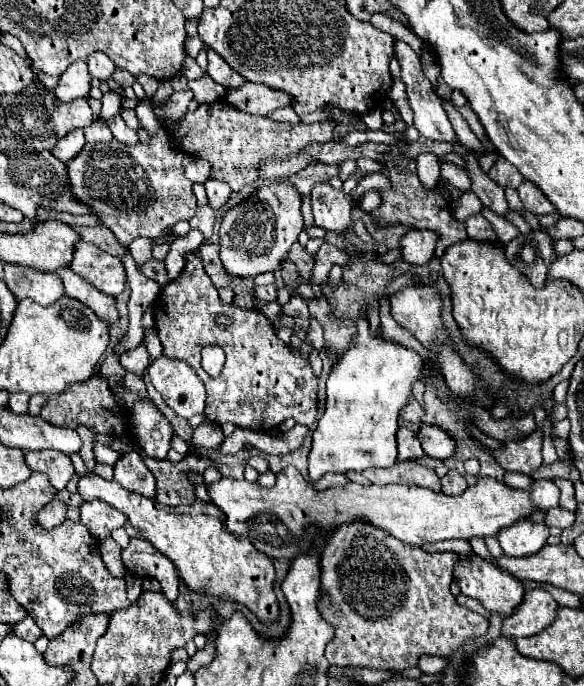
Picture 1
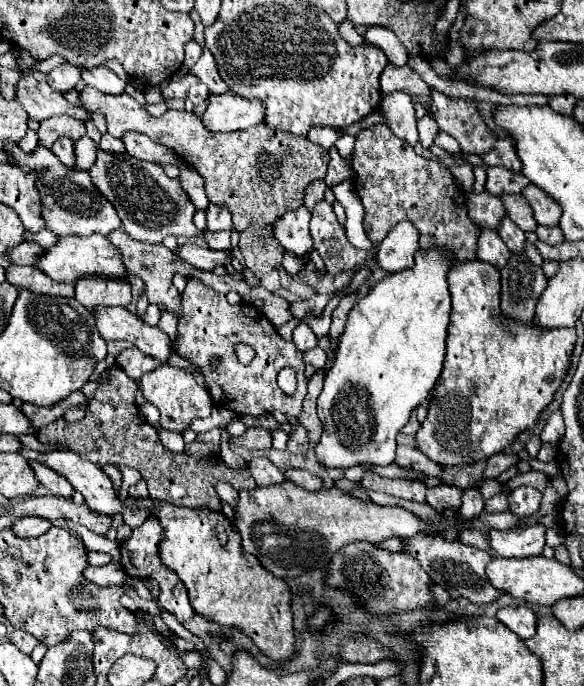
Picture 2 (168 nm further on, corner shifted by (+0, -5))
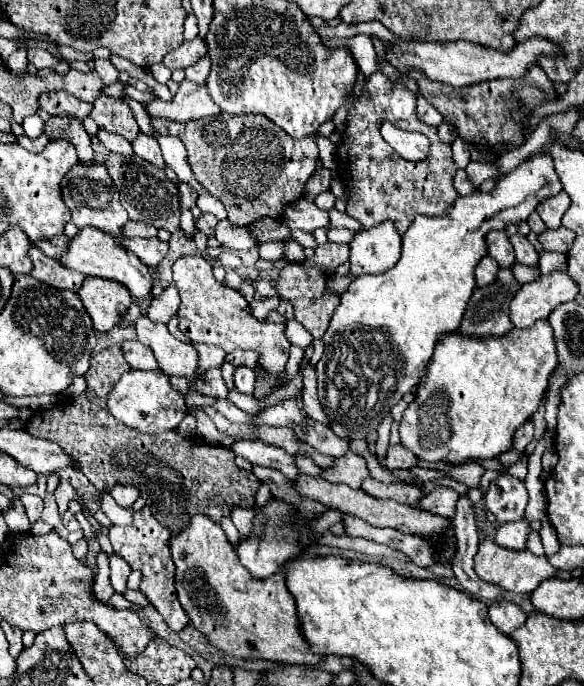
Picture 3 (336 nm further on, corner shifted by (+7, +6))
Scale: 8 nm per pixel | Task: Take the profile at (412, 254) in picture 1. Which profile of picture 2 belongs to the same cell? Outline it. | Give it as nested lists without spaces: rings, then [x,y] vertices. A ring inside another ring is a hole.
[[[408,221],[396,223],[378,247],[378,265],[388,273],[404,271],[414,265],[414,253],[418,249],[418,231]]]

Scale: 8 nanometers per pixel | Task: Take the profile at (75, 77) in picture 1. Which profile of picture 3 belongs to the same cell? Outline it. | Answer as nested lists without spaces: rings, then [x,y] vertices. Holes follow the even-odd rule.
[[[29,48],[27,50],[27,58],[33,66],[37,66],[39,70],[43,68],[53,68],[55,64],[59,64],[61,60],[57,56],[53,56],[49,50],[43,50],[43,48]]]

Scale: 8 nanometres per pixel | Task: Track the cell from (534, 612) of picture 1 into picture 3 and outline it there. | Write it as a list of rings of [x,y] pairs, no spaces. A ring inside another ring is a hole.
[[[493,600],[489,604],[489,618],[491,622],[505,634],[511,634],[515,628],[519,628],[521,624],[525,624],[527,620],[527,614],[523,612],[523,608],[515,602],[509,602],[509,600],[503,600],[503,602],[497,602]]]

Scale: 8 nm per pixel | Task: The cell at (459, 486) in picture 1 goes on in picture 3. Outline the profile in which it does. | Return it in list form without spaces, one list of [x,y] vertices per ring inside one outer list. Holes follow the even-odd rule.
[[[437,486],[435,490],[431,490],[421,506],[433,514],[439,514],[439,516],[445,516],[445,518],[453,518],[453,508],[455,508],[455,502],[457,502],[459,494],[453,490],[453,488],[447,488],[447,486]]]

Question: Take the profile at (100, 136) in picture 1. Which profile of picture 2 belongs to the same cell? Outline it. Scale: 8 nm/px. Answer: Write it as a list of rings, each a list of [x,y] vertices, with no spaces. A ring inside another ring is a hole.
[[[104,133],[104,135],[102,135],[100,149],[108,151],[108,153],[124,153],[124,151],[126,151],[126,149],[124,149],[122,139],[114,139],[114,137],[112,137],[112,135],[108,135],[108,133]]]

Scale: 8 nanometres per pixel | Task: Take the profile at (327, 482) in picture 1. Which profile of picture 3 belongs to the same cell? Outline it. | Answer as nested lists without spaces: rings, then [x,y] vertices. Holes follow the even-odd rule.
[[[237,440],[231,448],[237,456],[243,456],[251,464],[269,466],[279,472],[283,472],[289,480],[295,480],[299,476],[299,468],[295,464],[295,456],[287,454],[283,448],[275,444],[265,444],[261,440]]]

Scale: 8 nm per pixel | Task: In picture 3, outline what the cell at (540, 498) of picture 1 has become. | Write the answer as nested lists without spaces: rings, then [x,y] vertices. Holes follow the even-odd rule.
[[[509,474],[499,476],[489,484],[489,490],[485,494],[485,504],[489,512],[497,516],[499,524],[519,520],[527,506],[525,484]]]

